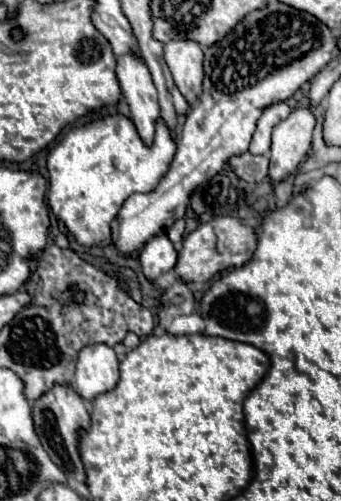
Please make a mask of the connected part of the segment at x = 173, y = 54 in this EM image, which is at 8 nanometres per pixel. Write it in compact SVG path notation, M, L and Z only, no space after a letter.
M169 41L165 45L165 61L175 85L189 105L197 103L203 83L203 51L193 41Z

